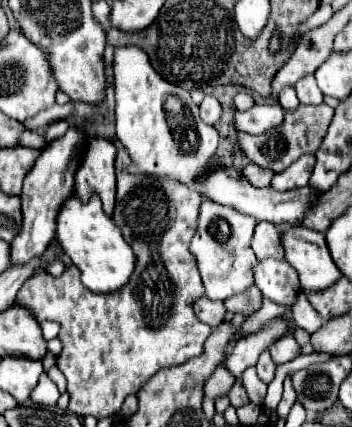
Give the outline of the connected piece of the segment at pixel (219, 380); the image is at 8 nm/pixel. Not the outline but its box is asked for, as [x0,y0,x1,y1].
[206,366,234,398]

